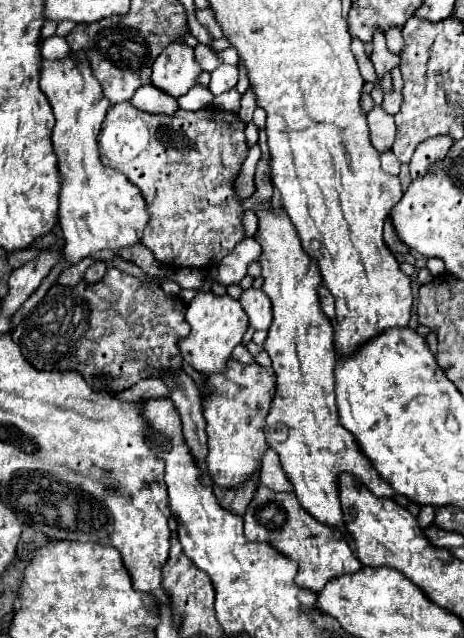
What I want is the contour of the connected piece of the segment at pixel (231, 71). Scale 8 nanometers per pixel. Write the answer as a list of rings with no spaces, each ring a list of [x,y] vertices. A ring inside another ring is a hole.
[[[220,64],[214,72],[212,72],[212,80],[208,84],[210,92],[214,96],[220,96],[228,90],[232,90],[238,82],[238,68],[236,66],[228,66],[228,64]]]

